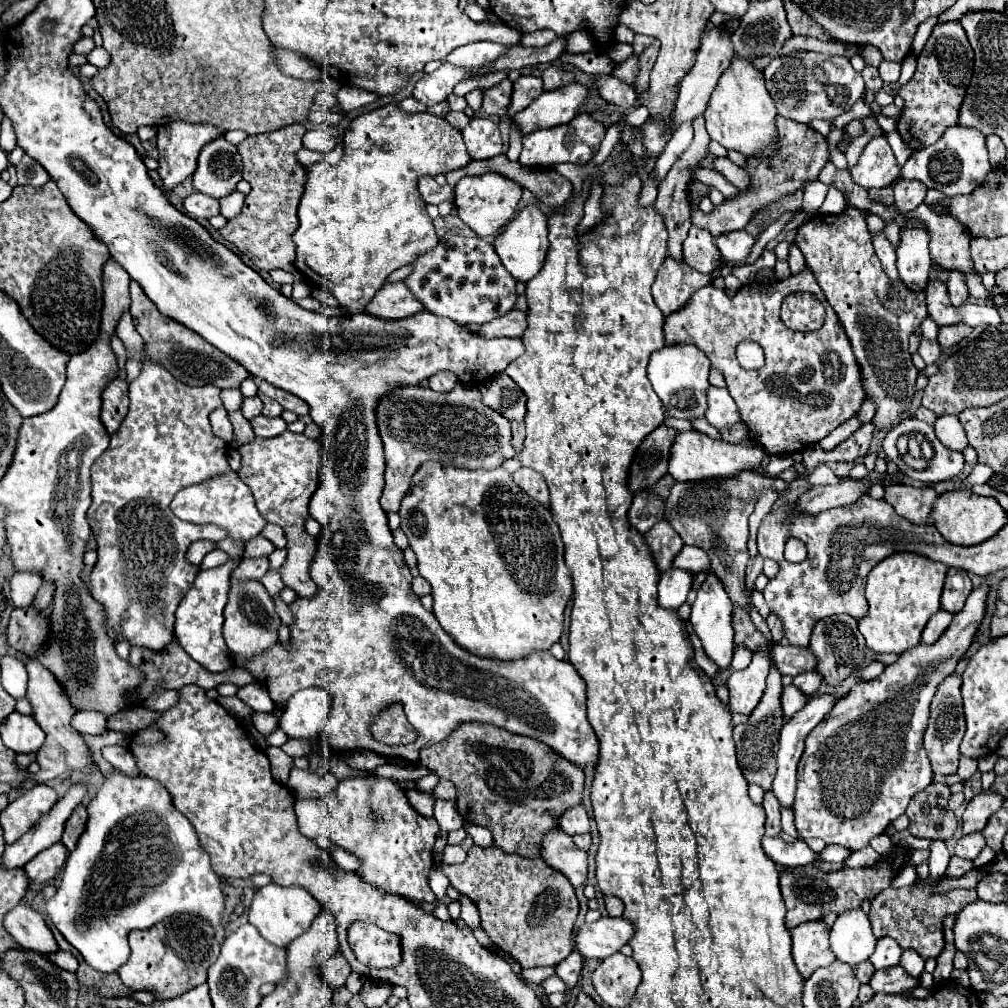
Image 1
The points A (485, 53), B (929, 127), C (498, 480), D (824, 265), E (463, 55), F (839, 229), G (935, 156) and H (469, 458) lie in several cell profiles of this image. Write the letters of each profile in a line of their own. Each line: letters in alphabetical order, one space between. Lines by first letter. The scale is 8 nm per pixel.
A E
B
C
D F
G
H

